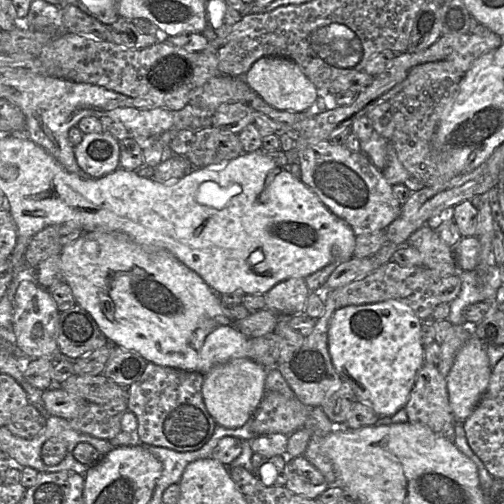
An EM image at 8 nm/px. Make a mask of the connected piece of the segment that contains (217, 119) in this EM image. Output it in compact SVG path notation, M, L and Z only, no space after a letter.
M226 103L211 114L211 126L239 134L246 126L253 124L255 111L247 103Z

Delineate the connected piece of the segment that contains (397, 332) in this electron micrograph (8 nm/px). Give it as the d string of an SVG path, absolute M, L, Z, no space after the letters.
M395 300L336 309L328 325L328 352L340 379L350 384L358 401L369 406L379 417L392 416L405 407L417 372L424 364L420 318Z

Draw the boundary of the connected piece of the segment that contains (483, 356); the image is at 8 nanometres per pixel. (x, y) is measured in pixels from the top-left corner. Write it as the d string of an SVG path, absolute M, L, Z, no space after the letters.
M476 335L471 336L457 352L446 376L449 404L456 422L464 422L481 401L491 376L491 366L483 345Z

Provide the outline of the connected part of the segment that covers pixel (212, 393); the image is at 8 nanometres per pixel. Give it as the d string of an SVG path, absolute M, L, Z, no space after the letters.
M238 358L218 364L204 376L202 397L205 407L217 425L240 428L254 415L266 392L268 369L249 358Z

